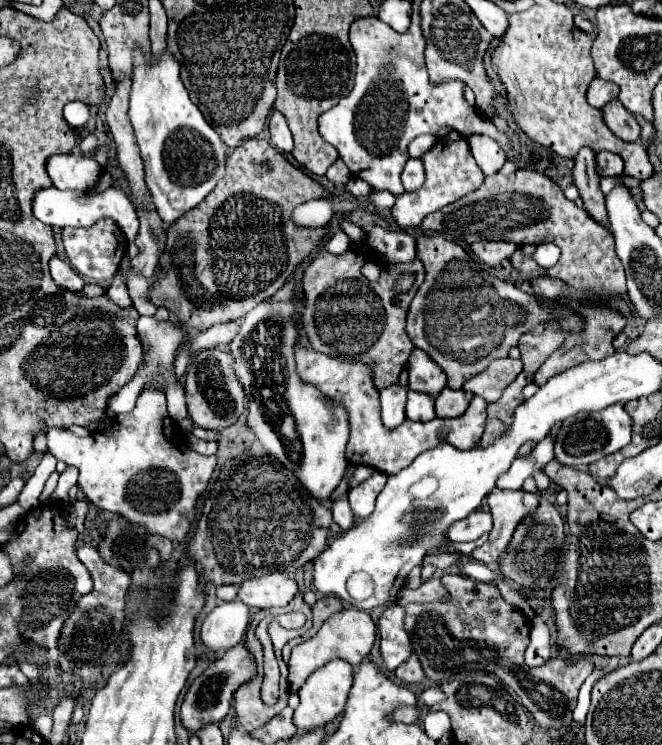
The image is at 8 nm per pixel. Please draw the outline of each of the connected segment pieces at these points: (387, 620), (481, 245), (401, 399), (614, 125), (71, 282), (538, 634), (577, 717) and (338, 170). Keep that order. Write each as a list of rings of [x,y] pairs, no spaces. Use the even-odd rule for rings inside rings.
[[[392,604],[384,610],[380,622],[380,652],[388,670],[396,670],[410,654],[412,644],[404,630],[404,608]]]
[[[484,240],[484,242],[474,242],[470,248],[484,264],[496,266],[496,264],[500,264],[500,260],[510,258],[518,246],[512,242],[504,242],[504,240],[498,240],[498,242]]]
[[[392,384],[384,390],[380,390],[382,400],[382,422],[386,428],[396,428],[406,420],[406,392],[408,388],[402,384]]]
[[[612,100],[602,108],[604,114],[604,122],[608,124],[608,128],[624,142],[636,142],[640,138],[640,126],[634,120],[634,116],[622,108],[620,100]]]
[[[52,256],[50,258],[50,276],[56,282],[56,286],[68,290],[68,292],[78,292],[84,286],[84,280],[76,276],[76,272],[68,266],[68,262]]]
[[[534,616],[532,618],[532,636],[530,636],[530,644],[526,648],[526,662],[530,666],[538,666],[538,664],[548,662],[550,658],[552,658],[550,630],[540,616]]]
[[[604,667],[597,668],[582,684],[577,698],[577,705],[573,710],[573,721],[576,726],[581,727],[584,724],[590,708],[593,685],[602,678],[604,674],[606,674]]]
[[[338,158],[330,168],[328,168],[328,172],[326,172],[326,178],[330,180],[330,182],[334,182],[336,186],[344,186],[352,176],[350,176],[350,172],[348,172],[348,168],[342,164],[342,160]]]

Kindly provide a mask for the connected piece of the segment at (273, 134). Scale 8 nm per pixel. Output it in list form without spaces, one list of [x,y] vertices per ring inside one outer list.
[[[272,112],[268,126],[270,126],[270,142],[272,142],[272,146],[276,150],[280,150],[280,152],[290,152],[294,140],[292,140],[292,134],[290,134],[290,128],[288,128],[284,116],[280,116],[280,112]]]

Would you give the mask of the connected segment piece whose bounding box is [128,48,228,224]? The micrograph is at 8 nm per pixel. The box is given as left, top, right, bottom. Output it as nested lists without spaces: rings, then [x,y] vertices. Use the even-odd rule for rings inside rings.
[[[136,48],[134,66],[128,118],[136,132],[140,156],[144,160],[144,180],[154,208],[166,224],[172,224],[184,212],[198,206],[214,190],[218,180],[224,178],[228,146],[222,144],[220,134],[204,120],[198,106],[188,98],[180,80],[180,66],[168,52],[160,56],[160,62],[154,62],[152,58],[144,62],[144,54]]]

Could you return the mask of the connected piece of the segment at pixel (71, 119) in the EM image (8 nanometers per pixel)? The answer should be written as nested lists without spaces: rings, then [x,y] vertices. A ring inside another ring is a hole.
[[[68,102],[64,106],[64,118],[66,122],[72,126],[72,128],[80,128],[86,124],[86,120],[90,118],[90,112],[88,112],[88,104],[84,102]]]

